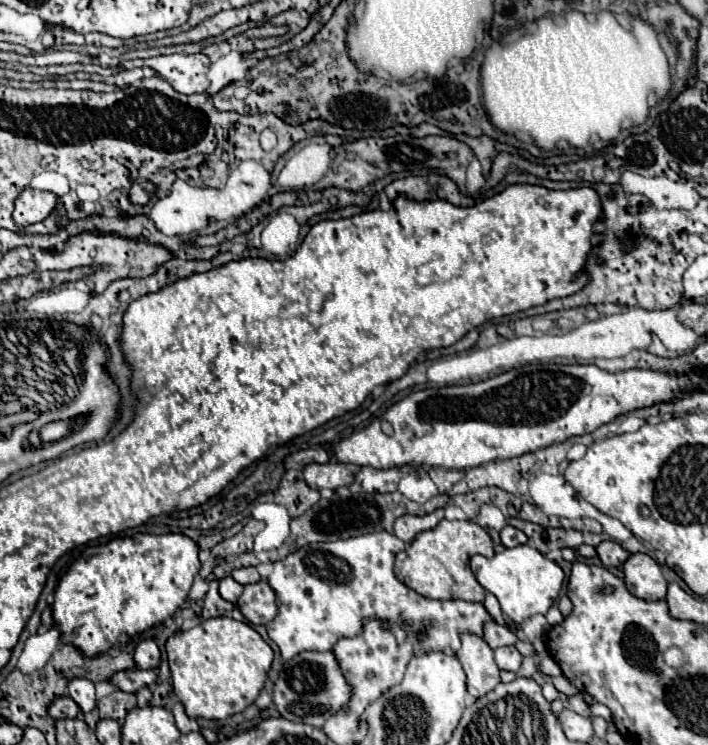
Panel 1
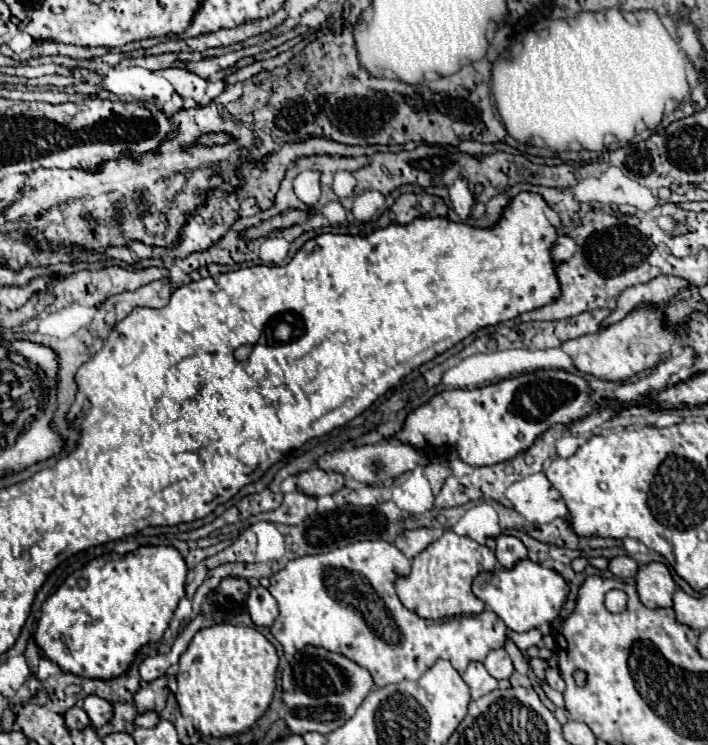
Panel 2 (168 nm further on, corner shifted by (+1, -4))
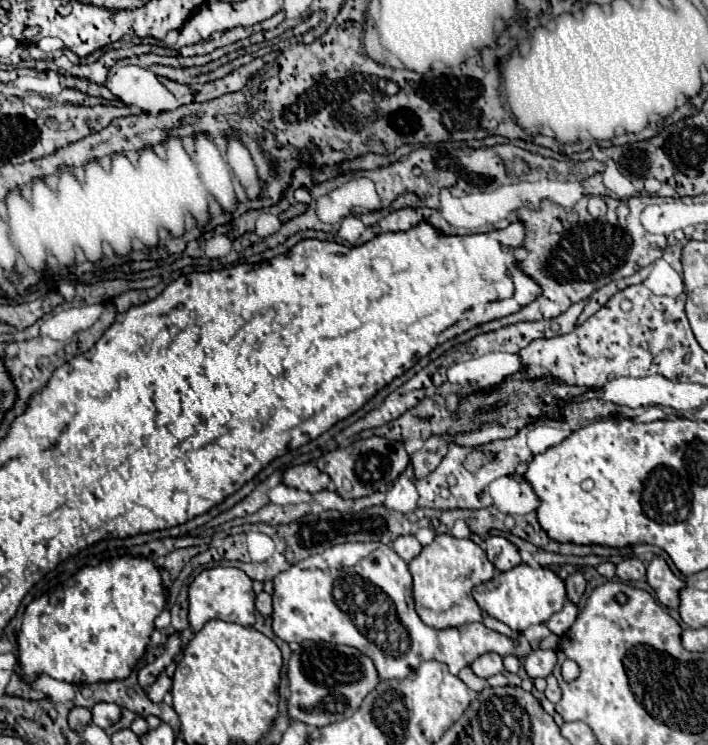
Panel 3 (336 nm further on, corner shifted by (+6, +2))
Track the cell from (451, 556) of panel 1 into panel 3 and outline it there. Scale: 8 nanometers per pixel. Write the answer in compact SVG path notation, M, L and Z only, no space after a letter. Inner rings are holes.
M449 533L435 535L435 541L411 559L409 571L413 575L413 599L417 615L435 629L459 627L469 621L481 621L483 613L471 595L471 589L483 581L489 581L495 573L487 553L471 539L457 539Z

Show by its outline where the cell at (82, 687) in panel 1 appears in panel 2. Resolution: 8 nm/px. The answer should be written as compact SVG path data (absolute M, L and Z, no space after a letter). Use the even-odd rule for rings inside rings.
M90 695L90 699L84 699L84 711L88 713L94 727L102 727L112 721L114 709L106 699L98 699L96 695Z

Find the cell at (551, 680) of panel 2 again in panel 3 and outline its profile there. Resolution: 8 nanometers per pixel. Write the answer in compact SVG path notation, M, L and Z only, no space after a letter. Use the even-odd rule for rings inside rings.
M551 674L547 677L547 689L545 689L545 697L551 701L551 703L557 703L561 699L561 689L557 685L557 679Z

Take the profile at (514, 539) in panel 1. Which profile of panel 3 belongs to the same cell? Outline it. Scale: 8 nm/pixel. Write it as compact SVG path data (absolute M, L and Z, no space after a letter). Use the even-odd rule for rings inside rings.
M489 535L485 543L487 543L487 557L499 571L509 571L521 563L519 549L509 539L501 535Z

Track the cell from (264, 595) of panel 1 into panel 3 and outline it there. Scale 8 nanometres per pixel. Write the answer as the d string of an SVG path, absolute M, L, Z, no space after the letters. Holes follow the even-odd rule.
M261 591L257 597L255 597L255 609L263 615L263 617L269 617L273 613L273 607L271 607L271 595Z

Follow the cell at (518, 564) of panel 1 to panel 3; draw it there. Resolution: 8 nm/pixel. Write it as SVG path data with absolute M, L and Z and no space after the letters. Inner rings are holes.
M521 563L509 571L497 571L497 577L473 589L473 597L483 611L487 611L491 617L499 619L513 631L525 631L531 625L545 623L553 613L561 611L567 601L563 579L555 571L551 571L549 567L533 569L527 563Z

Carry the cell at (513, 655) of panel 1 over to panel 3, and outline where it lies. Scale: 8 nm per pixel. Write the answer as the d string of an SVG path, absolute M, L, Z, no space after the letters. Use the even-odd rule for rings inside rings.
M485 653L481 655L479 659L475 659L471 663L471 669L483 677L483 679L489 679L491 675L497 675L497 673L503 673L505 667L503 667L503 659L499 653Z

